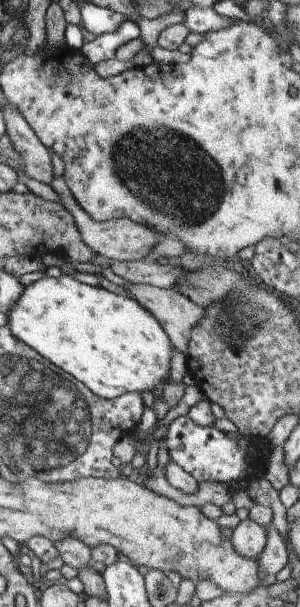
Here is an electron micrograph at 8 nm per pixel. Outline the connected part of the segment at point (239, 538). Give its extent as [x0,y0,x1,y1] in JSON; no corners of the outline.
[229,518,265,559]

